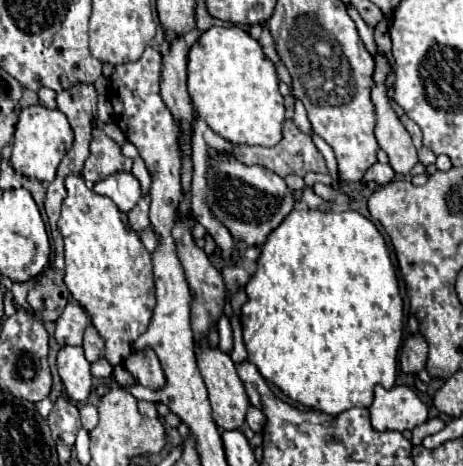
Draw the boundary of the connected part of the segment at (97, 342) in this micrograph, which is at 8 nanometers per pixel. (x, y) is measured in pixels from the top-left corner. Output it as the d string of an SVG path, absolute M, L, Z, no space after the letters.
M88 326L88 330L84 332L82 348L84 348L84 356L88 362L96 362L104 356L104 342L100 340L98 332L92 326Z

